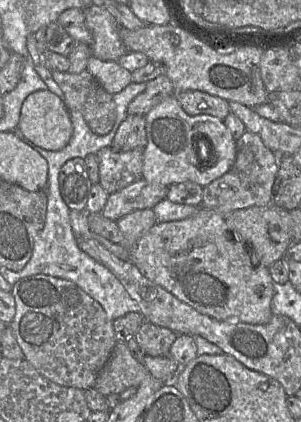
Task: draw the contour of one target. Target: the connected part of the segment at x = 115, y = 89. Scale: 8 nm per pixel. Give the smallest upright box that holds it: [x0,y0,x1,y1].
[86,56,132,95]

